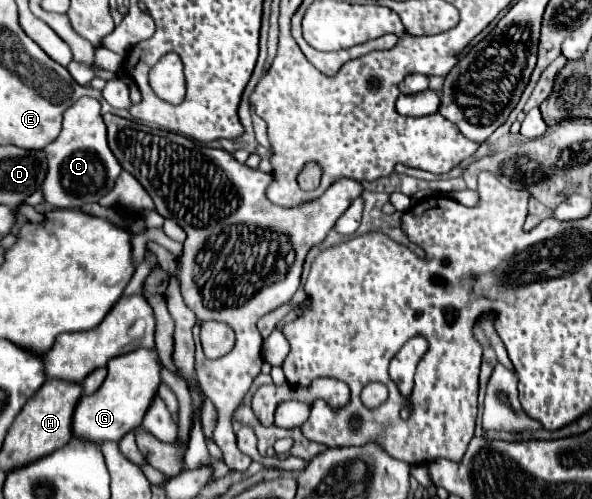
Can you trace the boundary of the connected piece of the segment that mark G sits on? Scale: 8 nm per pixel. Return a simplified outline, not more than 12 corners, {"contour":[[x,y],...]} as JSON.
{"contour":[[156,350],[112,358],[80,398],[74,436],[118,442],[162,382]]}

